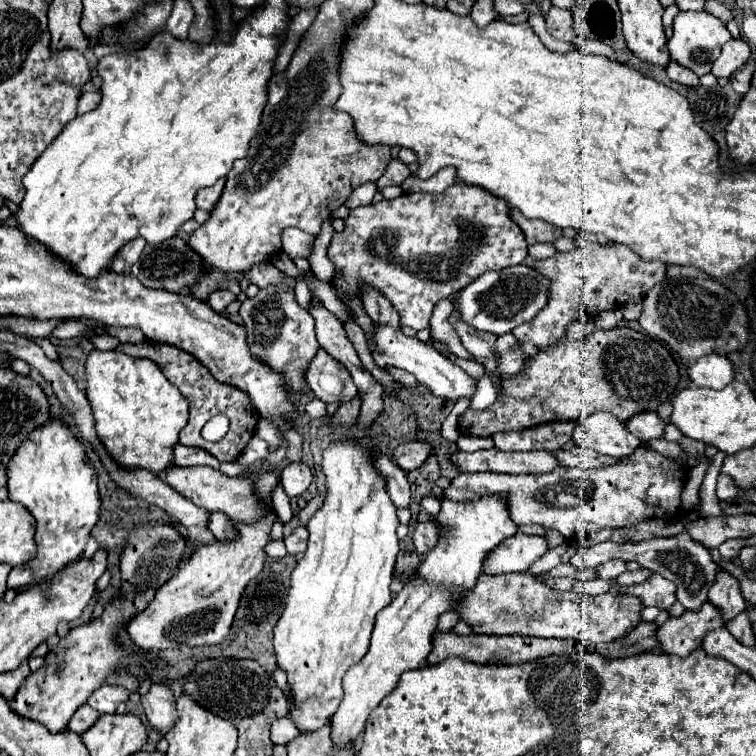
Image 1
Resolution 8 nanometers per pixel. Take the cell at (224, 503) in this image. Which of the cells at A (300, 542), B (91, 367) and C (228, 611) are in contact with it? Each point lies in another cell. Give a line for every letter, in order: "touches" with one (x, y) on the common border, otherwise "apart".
A: apart
B: touches (166, 468)
C: touches (254, 520)

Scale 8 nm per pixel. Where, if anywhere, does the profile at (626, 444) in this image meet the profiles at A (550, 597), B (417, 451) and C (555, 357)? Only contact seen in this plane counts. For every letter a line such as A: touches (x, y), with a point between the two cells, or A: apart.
A: apart
B: apart
C: touches (602, 411)

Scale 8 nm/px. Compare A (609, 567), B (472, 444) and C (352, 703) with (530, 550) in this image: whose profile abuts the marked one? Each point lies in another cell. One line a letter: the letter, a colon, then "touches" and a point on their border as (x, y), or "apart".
A: apart
B: apart
C: touches (494, 548)

